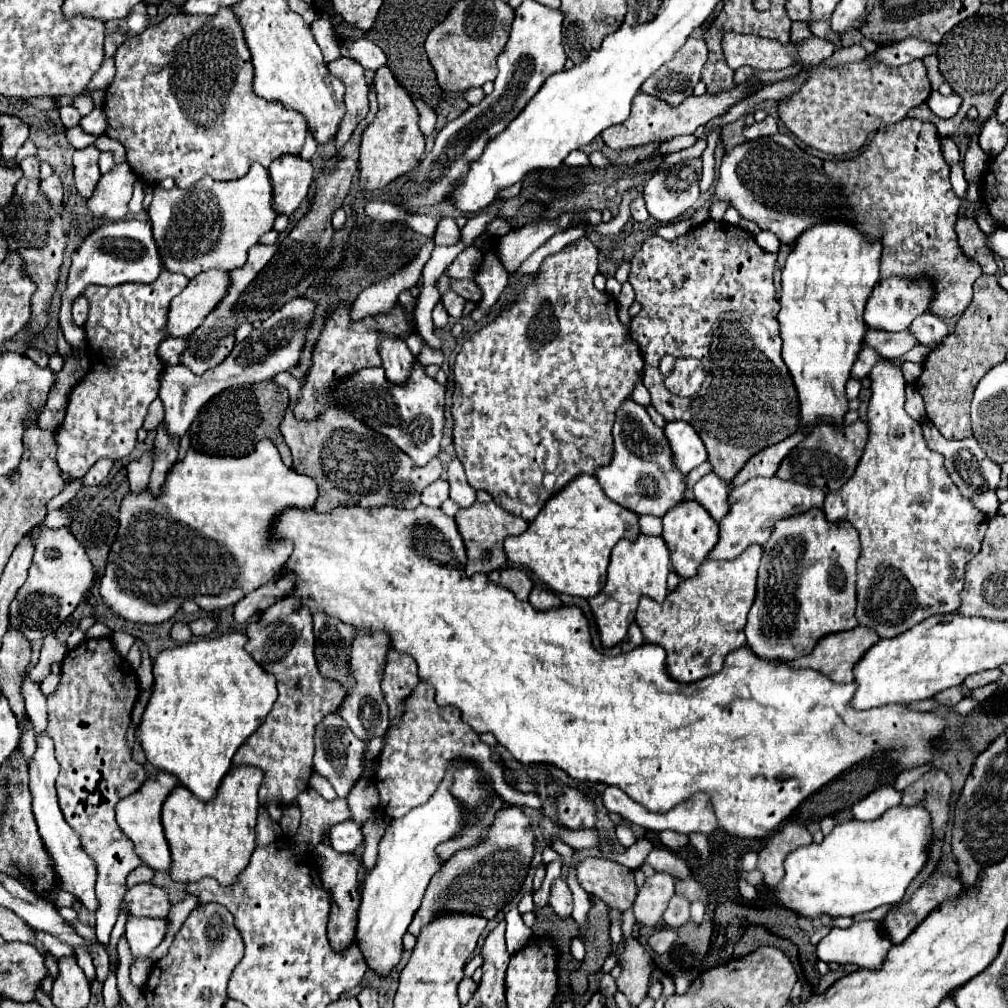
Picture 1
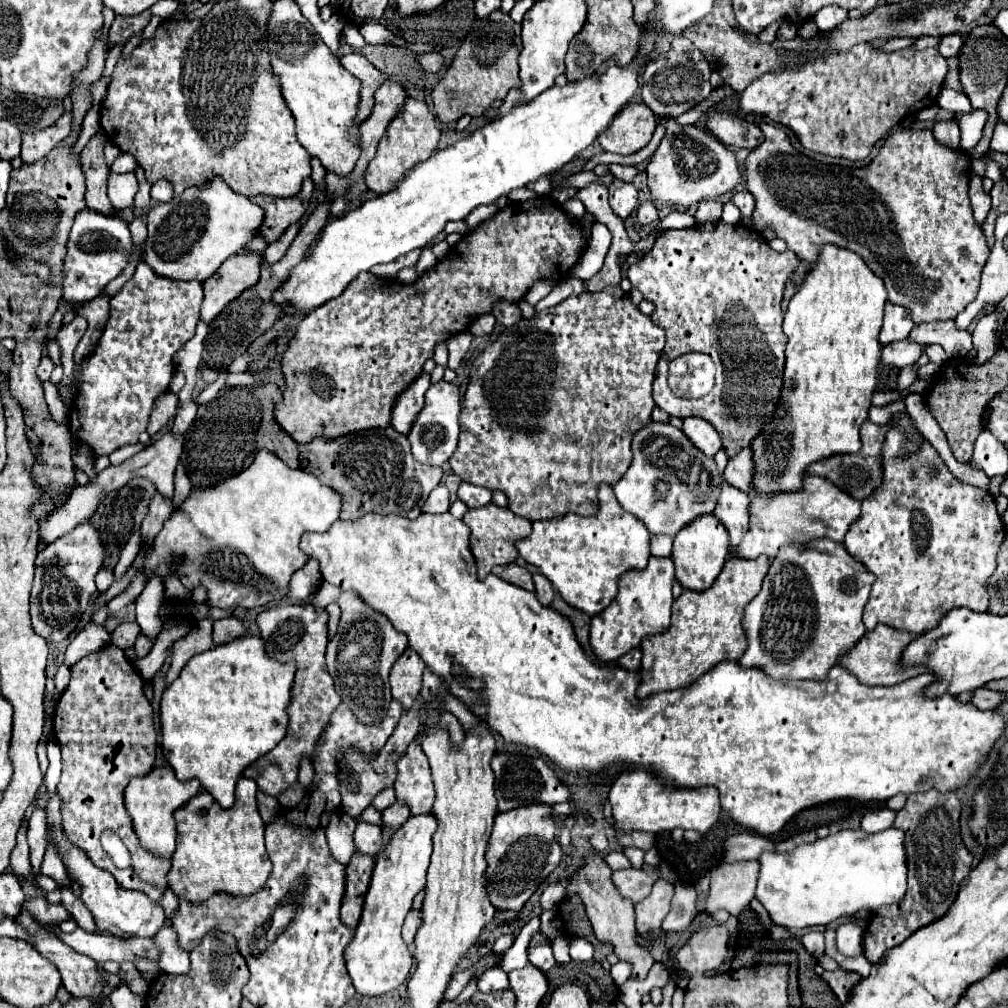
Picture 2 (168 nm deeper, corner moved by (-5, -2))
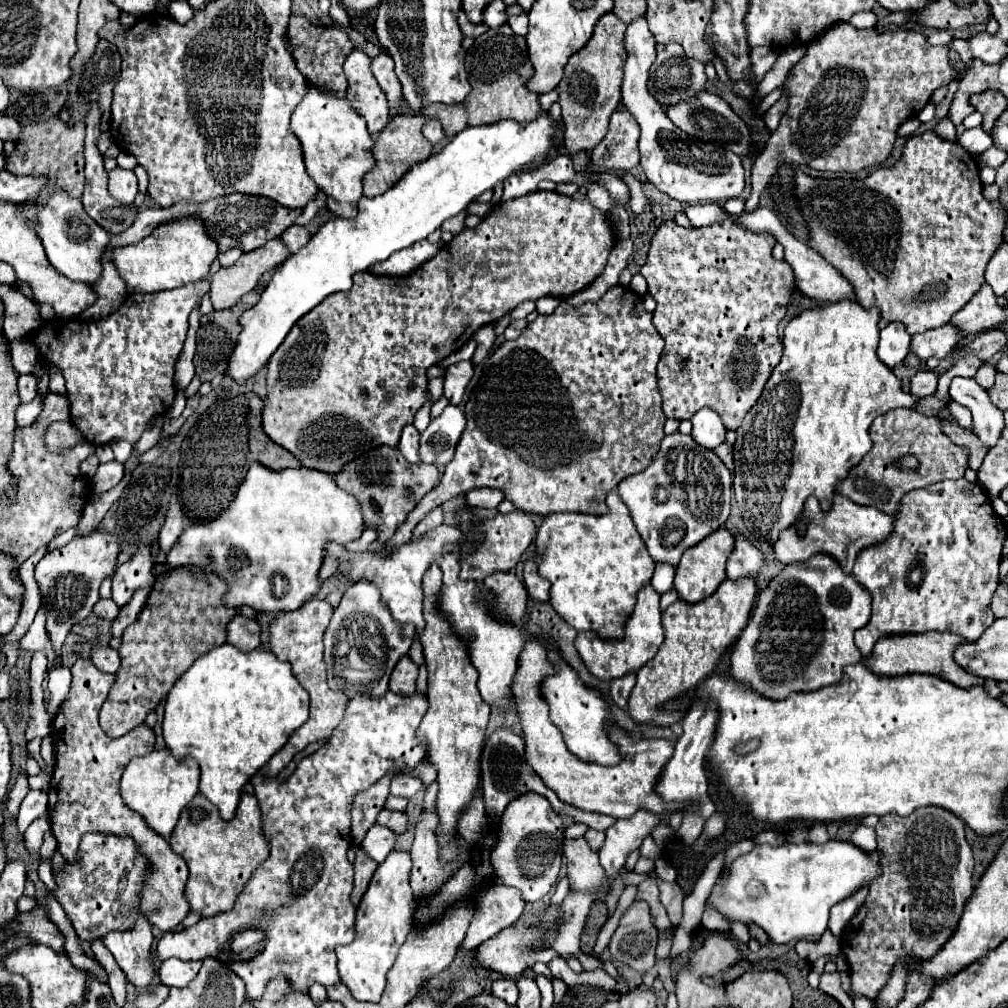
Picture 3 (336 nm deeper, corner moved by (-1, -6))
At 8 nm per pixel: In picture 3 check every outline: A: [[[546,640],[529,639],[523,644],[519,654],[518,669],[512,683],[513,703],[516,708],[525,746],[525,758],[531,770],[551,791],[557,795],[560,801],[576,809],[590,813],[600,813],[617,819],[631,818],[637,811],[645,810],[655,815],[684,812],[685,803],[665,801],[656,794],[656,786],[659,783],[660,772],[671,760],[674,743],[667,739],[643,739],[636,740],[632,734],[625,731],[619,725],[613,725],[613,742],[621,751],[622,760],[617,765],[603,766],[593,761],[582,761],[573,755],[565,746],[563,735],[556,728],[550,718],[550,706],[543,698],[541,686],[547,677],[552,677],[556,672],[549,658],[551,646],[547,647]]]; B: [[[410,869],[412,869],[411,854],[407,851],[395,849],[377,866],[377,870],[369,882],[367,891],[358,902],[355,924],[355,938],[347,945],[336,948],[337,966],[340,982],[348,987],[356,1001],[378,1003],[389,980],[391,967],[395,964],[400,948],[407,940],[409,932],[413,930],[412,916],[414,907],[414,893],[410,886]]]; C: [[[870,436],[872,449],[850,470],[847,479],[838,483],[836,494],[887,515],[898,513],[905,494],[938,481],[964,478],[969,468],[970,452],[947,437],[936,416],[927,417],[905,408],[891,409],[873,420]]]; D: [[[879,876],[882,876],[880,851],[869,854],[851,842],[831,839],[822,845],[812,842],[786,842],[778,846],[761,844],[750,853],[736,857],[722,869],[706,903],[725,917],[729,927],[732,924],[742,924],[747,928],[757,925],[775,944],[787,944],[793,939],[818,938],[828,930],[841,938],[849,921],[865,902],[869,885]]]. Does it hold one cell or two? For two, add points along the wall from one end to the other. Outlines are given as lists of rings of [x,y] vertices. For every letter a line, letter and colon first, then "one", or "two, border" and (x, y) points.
A: one
B: one
C: one
D: two, border (868, 885), (866, 883), (863, 884), (854, 893), (840, 900), (829, 910), (828, 929)

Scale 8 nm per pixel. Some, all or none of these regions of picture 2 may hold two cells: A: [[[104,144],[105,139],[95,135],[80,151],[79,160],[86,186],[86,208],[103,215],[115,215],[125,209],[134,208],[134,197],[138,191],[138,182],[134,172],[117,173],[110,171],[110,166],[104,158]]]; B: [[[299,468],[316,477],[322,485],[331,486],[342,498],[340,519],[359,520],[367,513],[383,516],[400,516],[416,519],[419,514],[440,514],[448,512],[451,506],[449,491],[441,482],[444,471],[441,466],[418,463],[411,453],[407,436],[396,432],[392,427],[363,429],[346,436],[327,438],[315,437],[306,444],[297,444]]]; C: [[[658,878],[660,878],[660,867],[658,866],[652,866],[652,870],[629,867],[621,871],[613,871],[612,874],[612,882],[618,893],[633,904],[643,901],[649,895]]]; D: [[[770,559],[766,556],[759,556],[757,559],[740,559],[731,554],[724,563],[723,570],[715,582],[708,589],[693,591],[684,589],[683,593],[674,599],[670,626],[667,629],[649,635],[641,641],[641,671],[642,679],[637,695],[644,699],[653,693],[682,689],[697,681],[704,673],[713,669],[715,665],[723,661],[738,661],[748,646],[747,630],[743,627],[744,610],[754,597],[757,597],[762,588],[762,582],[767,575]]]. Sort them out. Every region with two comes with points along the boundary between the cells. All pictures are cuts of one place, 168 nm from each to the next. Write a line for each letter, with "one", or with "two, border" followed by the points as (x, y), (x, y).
A: two, border (110, 171), (107, 178), (106, 195), (115, 213)
B: two, border (441, 482), (422, 504), (422, 511)
C: one
D: one

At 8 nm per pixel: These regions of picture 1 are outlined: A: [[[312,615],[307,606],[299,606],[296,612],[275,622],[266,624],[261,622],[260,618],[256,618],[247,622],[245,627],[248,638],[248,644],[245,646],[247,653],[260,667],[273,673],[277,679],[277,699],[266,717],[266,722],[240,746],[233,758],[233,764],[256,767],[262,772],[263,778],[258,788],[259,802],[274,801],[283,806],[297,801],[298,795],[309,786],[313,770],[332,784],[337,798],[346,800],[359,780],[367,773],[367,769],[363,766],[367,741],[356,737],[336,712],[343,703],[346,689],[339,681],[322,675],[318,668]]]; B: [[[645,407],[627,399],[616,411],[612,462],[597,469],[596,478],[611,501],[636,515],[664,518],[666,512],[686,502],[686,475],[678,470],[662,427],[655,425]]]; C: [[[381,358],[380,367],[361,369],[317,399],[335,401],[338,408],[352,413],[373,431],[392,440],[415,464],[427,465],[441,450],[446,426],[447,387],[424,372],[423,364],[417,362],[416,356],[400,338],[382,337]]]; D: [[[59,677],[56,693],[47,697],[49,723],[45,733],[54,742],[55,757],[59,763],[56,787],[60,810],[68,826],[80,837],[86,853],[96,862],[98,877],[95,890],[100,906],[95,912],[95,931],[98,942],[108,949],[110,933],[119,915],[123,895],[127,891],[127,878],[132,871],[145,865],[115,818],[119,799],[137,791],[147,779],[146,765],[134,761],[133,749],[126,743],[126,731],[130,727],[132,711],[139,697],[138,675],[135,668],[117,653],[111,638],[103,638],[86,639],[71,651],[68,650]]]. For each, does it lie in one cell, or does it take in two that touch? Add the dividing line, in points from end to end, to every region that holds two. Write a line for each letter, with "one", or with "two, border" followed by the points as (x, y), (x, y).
A: two, border (335, 711), (330, 712), (315, 727), (313, 739), (314, 753), (312, 757), (313, 769)
B: one
C: two, border (417, 362), (410, 372), (410, 377), (401, 384), (391, 382), (384, 375), (382, 366)
D: one

